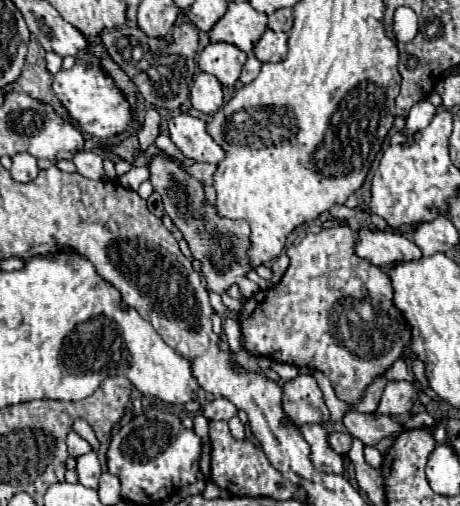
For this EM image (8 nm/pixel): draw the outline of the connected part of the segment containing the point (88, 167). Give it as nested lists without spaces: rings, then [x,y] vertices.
[[[79,151],[73,157],[77,171],[87,179],[101,179],[103,177],[103,155],[97,151]]]

